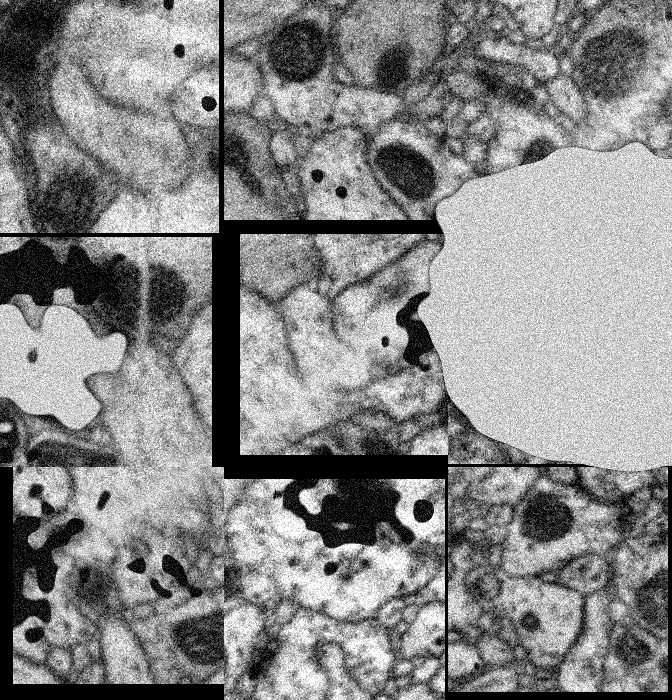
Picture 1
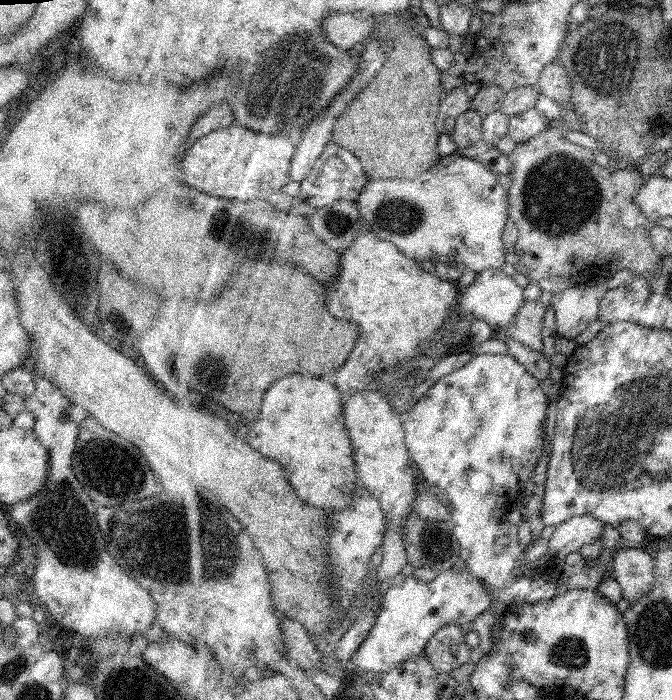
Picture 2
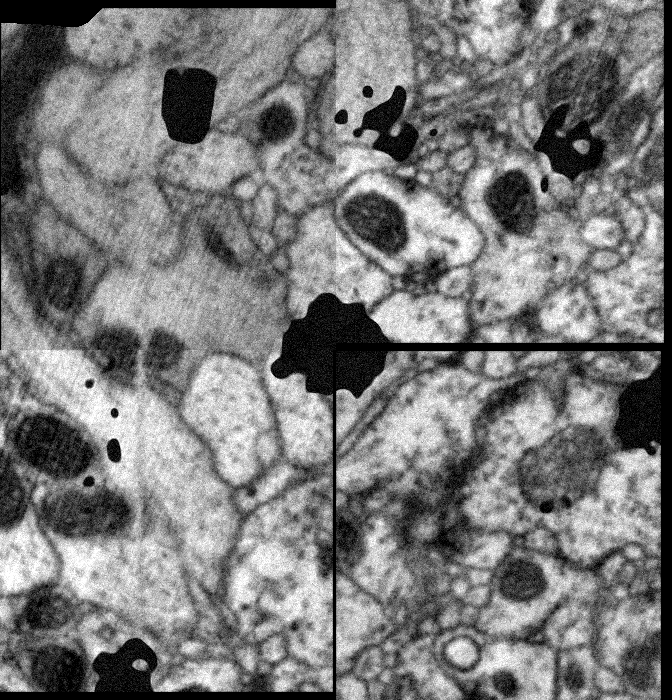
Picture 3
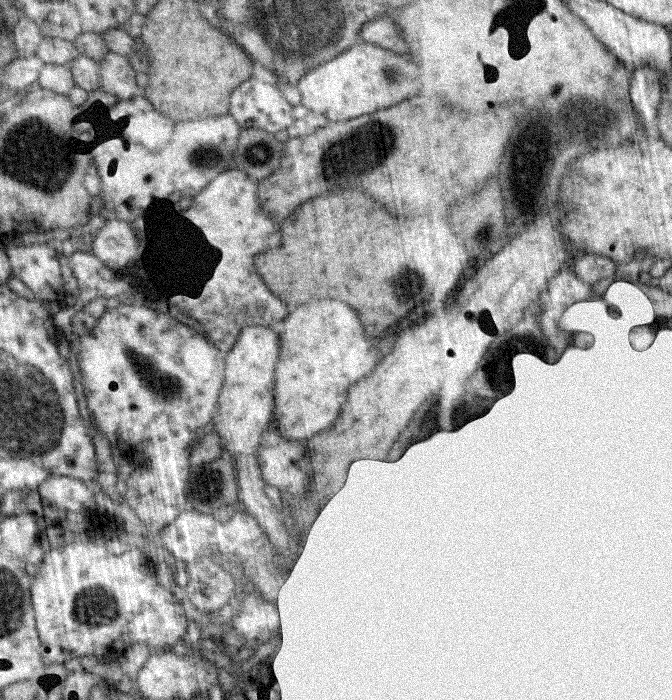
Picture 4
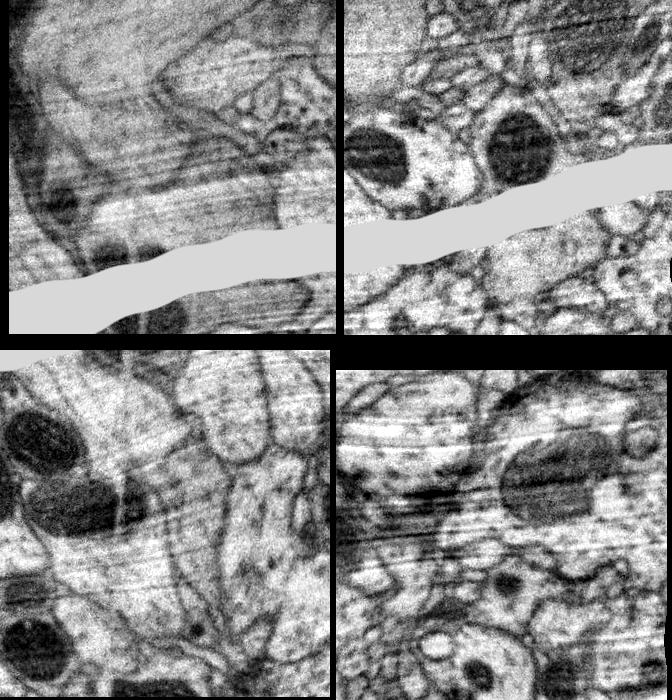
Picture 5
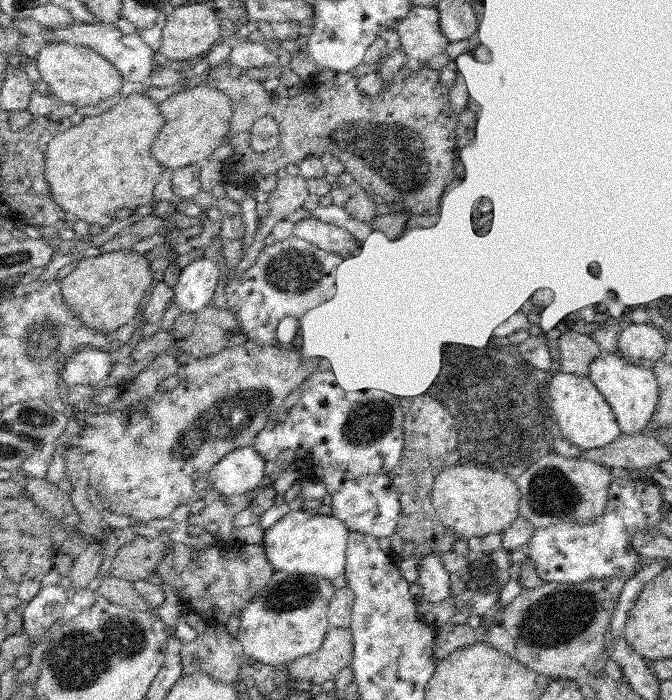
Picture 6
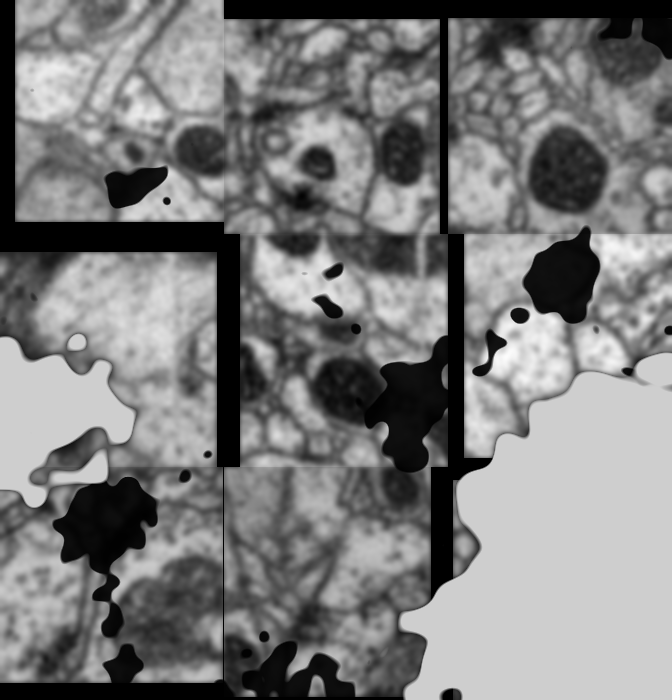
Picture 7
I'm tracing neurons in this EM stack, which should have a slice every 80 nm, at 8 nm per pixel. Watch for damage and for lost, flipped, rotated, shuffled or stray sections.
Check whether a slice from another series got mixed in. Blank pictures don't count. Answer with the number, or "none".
6

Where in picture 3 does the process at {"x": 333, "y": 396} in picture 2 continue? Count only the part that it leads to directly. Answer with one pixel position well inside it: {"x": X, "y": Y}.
{"x": 229, "y": 405}

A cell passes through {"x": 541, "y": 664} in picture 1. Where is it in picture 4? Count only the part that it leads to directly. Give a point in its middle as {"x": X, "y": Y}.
{"x": 86, "y": 602}

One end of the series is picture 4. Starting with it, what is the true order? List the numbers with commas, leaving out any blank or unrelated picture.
4, 2, 7, 5, 3, 1

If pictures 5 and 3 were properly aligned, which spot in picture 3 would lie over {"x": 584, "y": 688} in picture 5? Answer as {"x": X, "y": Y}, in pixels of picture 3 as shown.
{"x": 602, "y": 674}

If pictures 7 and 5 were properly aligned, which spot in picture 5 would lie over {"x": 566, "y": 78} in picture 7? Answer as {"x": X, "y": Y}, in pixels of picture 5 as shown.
{"x": 527, "y": 62}

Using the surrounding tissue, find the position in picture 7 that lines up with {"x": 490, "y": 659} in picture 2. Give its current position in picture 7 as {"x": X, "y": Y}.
{"x": 235, "y": 164}

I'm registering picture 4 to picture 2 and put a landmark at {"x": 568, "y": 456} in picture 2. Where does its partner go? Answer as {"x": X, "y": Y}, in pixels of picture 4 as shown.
{"x": 65, "y": 414}

